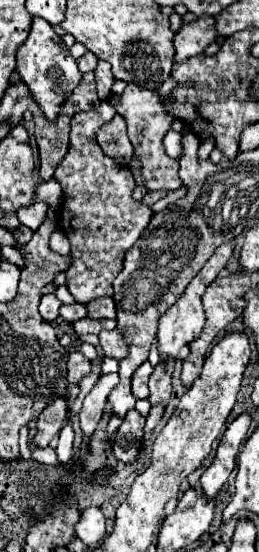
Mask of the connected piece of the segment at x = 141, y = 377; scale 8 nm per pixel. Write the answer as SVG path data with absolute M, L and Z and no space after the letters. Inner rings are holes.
M143 362L135 374L133 374L133 380L131 380L131 390L133 390L133 396L135 398L149 398L149 388L147 388L147 382L149 382L149 376L153 372L153 366L149 362Z

